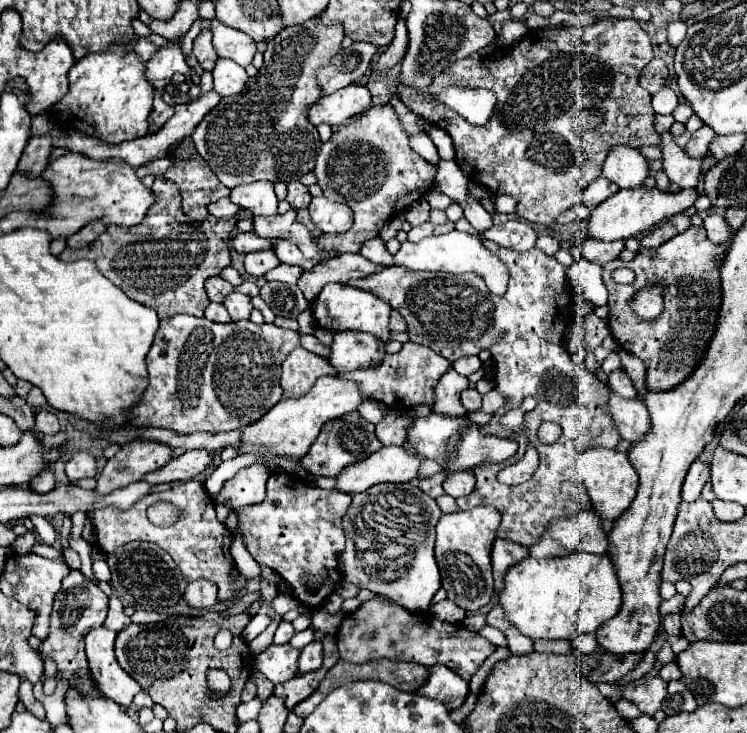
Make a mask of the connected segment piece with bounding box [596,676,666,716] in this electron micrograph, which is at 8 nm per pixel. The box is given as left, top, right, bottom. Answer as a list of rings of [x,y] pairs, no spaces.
[[[642,676],[624,686],[616,686],[616,684],[608,684],[608,686],[596,684],[596,686],[610,702],[618,702],[620,698],[626,698],[634,702],[638,710],[648,716],[660,710],[662,700],[666,696],[666,682],[660,676]]]

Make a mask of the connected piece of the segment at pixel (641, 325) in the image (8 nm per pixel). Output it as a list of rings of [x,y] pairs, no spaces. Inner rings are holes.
[[[690,226],[686,232],[682,232],[682,234],[674,236],[672,240],[664,242],[660,248],[640,252],[632,262],[612,260],[602,268],[604,284],[610,292],[610,298],[608,298],[608,308],[610,308],[608,326],[610,326],[610,332],[626,352],[638,356],[644,362],[646,380],[648,380],[650,390],[672,390],[672,386],[680,386],[680,382],[684,382],[684,378],[688,378],[688,374],[692,374],[692,370],[696,370],[696,362],[700,362],[700,358],[704,356],[704,350],[708,348],[708,342],[712,340],[712,330],[716,330],[716,314],[718,314],[718,308],[720,308],[720,272],[718,270],[720,270],[720,262],[722,262],[726,250],[728,248],[722,246],[722,244],[712,244],[702,226],[698,226],[698,228]],[[616,268],[634,270],[636,280],[630,286],[616,284],[612,280],[612,272]],[[652,284],[658,284],[658,286],[664,288],[664,312],[654,320],[642,320],[632,310],[632,298],[638,290],[648,288]]]

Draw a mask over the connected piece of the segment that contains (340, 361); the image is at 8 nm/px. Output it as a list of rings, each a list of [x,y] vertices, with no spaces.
[[[338,332],[332,342],[330,364],[338,372],[378,366],[386,356],[386,342],[364,332]]]

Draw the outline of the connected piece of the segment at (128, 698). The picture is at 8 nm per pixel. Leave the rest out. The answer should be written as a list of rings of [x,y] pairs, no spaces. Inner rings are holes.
[[[104,626],[94,628],[86,636],[86,656],[92,682],[96,682],[102,696],[114,700],[122,708],[130,708],[132,700],[142,688],[128,676],[114,658],[116,632]]]

